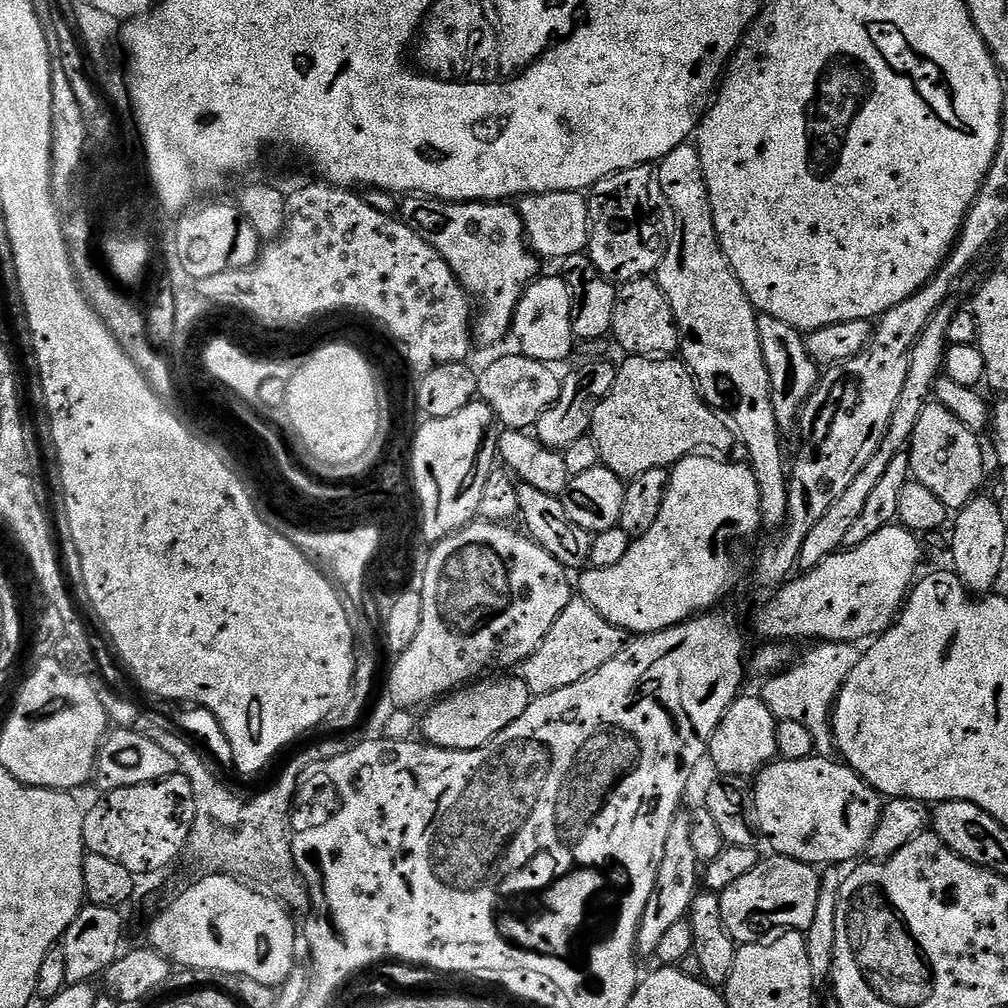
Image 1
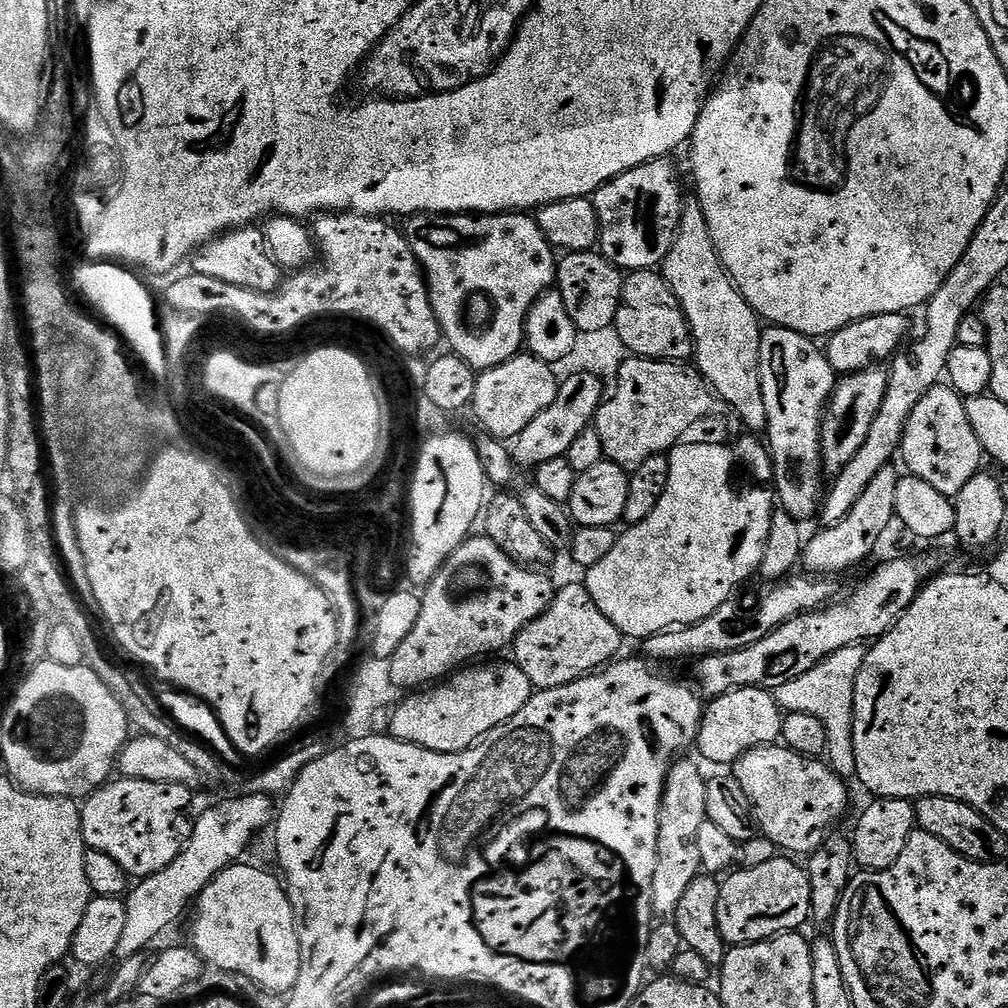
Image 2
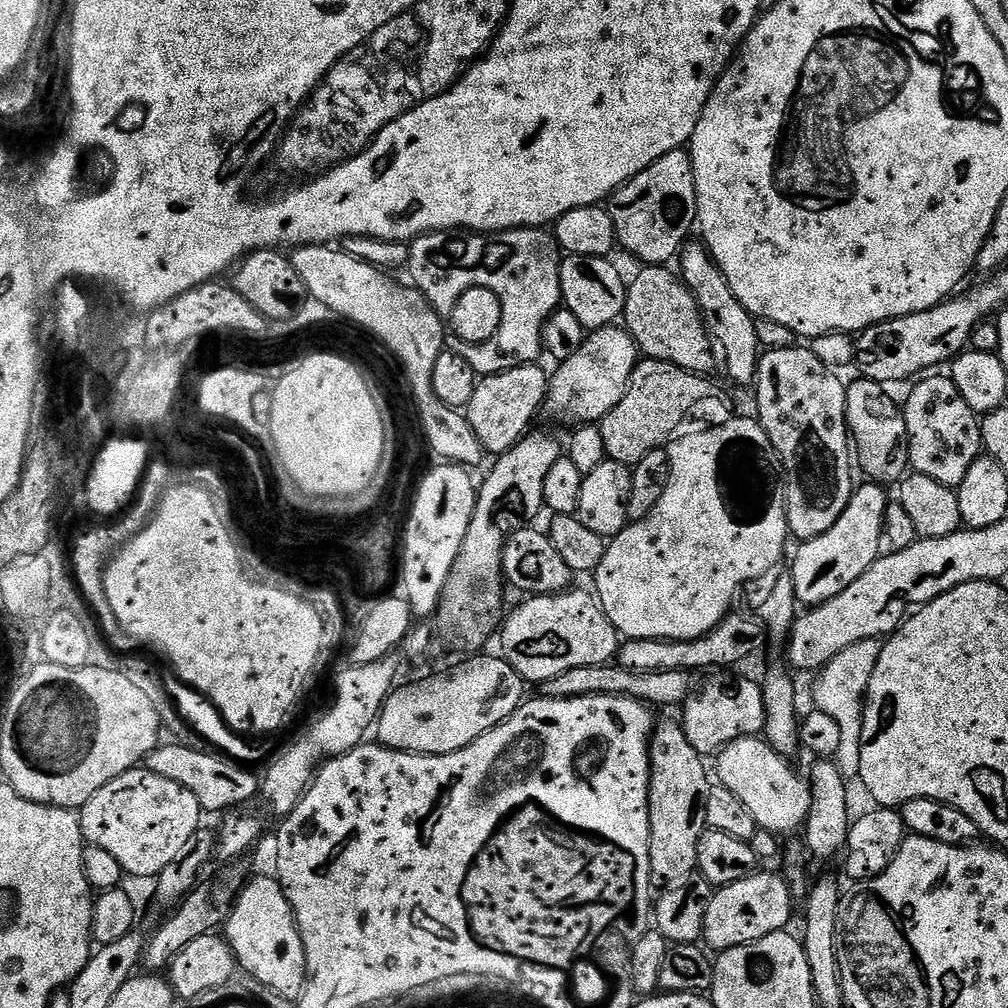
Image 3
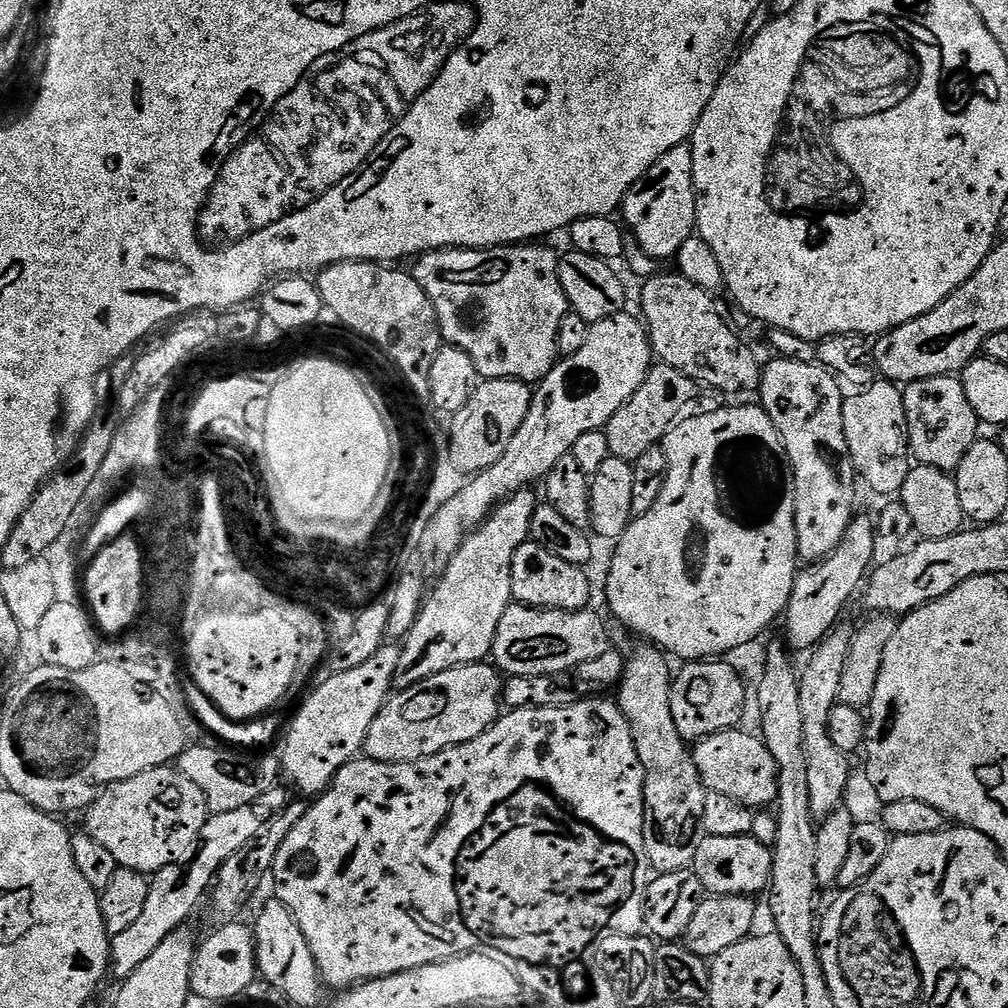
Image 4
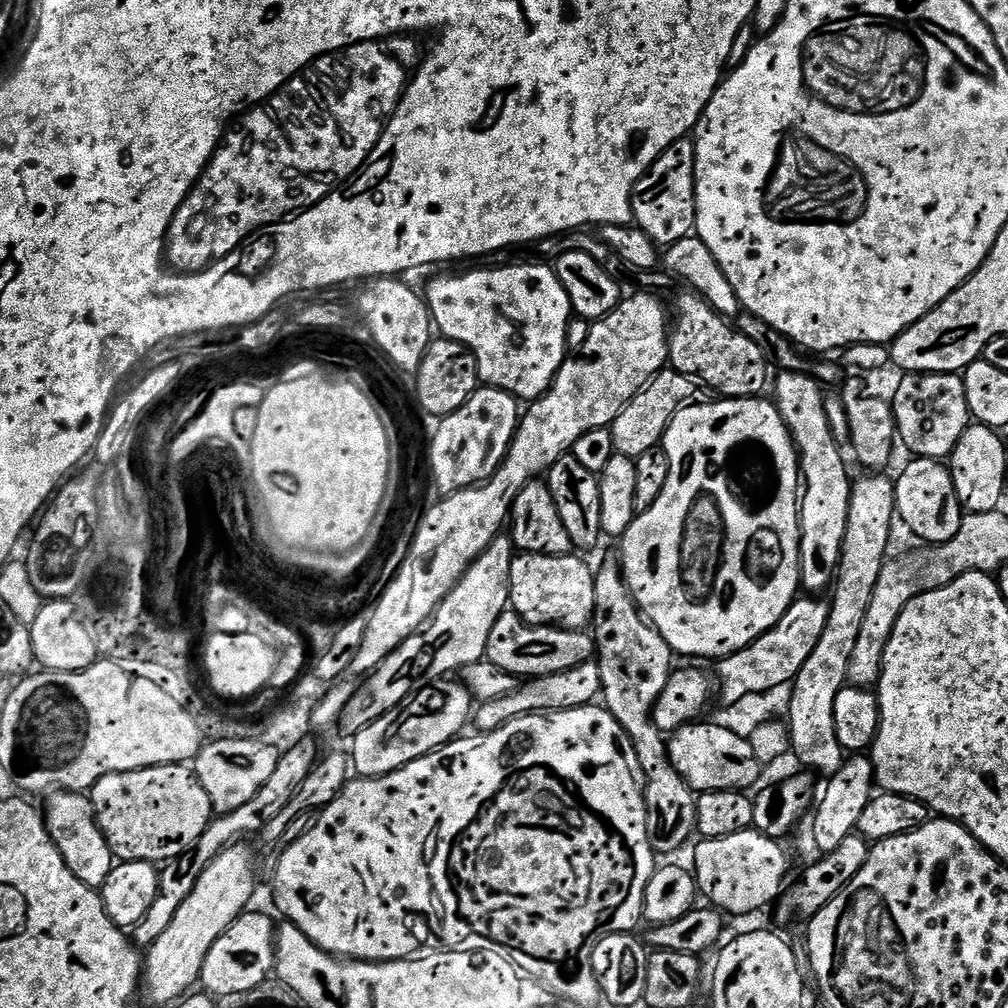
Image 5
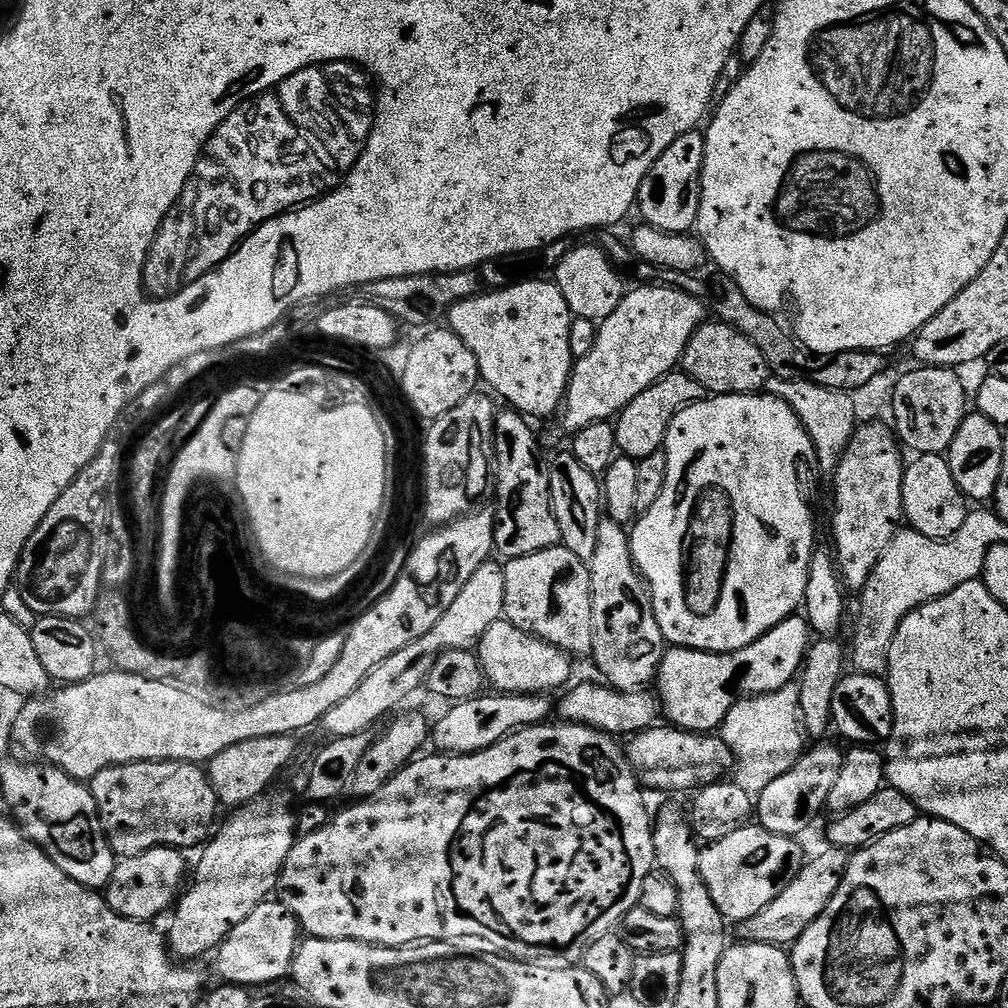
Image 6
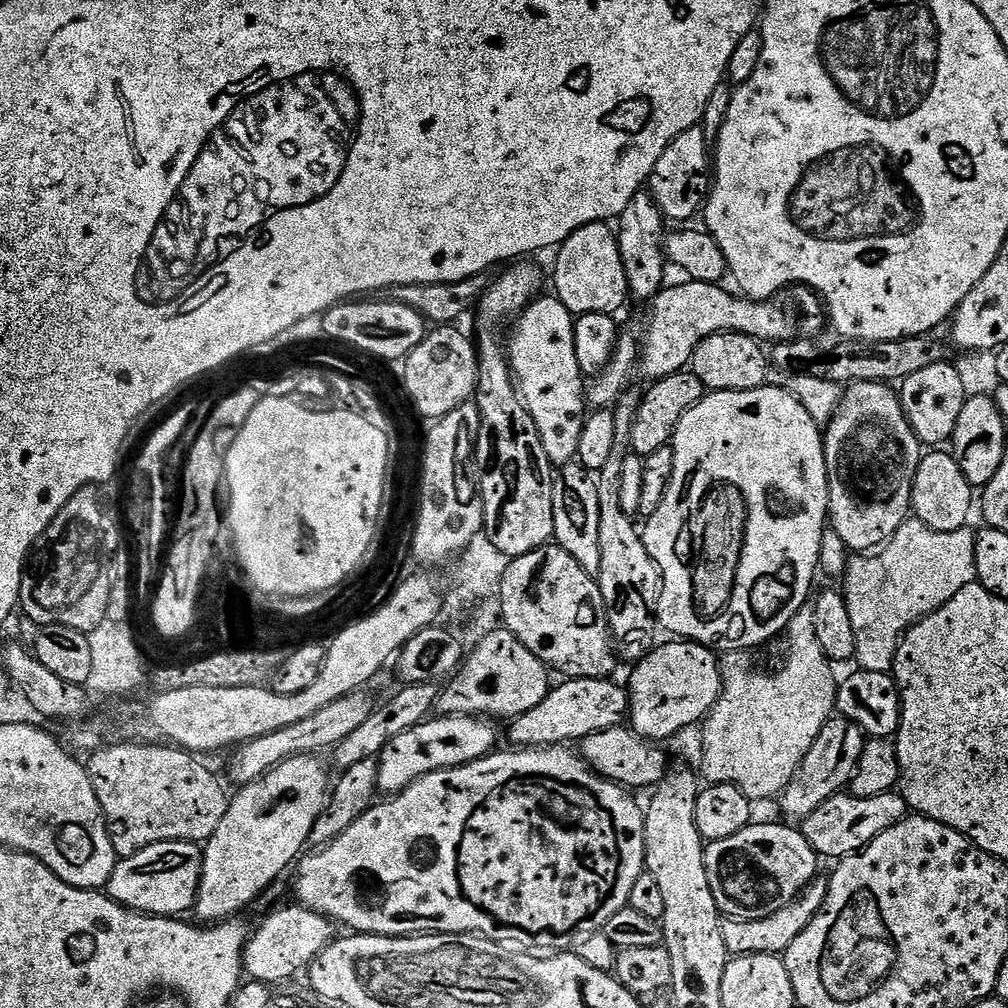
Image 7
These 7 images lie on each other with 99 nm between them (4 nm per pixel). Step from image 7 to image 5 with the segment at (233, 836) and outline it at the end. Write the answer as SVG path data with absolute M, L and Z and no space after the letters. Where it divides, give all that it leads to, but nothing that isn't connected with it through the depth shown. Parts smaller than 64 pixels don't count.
M237 842L224 848L202 870L202 878L194 886L190 898L178 906L174 922L147 949L142 960L142 984L148 988L148 996L156 1004L175 1005L200 984L202 966L210 946L230 930L230 926L249 907L256 892L256 856L247 848L247 843Z

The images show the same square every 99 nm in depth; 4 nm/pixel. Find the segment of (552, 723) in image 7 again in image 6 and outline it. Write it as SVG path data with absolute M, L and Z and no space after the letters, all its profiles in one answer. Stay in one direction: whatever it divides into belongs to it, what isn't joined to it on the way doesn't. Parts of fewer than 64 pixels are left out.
M580 684L577 688L569 687L563 693L565 696L558 700L559 719L570 724L597 728L600 732L607 732L613 738L631 737L657 723L656 715L659 717L662 709L659 699L651 691L619 692L617 688L600 684Z

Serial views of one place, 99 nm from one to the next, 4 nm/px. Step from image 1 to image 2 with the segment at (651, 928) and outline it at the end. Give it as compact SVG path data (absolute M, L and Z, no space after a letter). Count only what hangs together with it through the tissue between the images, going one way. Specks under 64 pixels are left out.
M677 759L668 772L660 807L660 825L658 826L658 858L654 866L654 886L652 887L652 910L657 917L675 917L678 902L686 894L690 882L701 875L698 858L698 829L707 820L706 786L708 780L700 773L701 765L695 759Z

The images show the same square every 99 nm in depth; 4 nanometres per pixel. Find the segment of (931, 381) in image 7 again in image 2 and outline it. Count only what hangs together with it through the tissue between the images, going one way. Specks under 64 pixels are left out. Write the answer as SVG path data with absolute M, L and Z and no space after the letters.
M941 382L926 390L926 395L914 406L914 414L910 414L910 422L906 422L904 437L900 443L899 455L904 456L904 464L911 475L922 478L922 482L930 482L938 494L956 497L982 470L980 463L986 457L982 446L970 427L970 418L966 418L965 397L955 392L947 383Z

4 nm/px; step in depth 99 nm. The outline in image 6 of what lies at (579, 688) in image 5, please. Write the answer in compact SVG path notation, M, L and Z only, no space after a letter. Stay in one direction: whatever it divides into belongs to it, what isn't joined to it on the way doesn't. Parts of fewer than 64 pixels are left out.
M513 692L499 694L481 694L472 700L456 702L440 721L435 721L430 732L430 744L437 753L450 756L469 756L486 750L498 741L505 740L513 732L521 732L534 724L543 724L553 715L554 700L548 694L523 696Z

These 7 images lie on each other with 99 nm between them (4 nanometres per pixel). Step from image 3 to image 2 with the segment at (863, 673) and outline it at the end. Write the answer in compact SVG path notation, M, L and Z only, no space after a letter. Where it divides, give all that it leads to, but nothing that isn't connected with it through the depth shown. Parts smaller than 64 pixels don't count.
M864 644L846 646L834 654L827 656L814 670L806 670L806 674L775 689L774 695L785 713L811 714L822 722L826 730L827 763L833 772L842 778L856 775L856 759L854 758L854 738L852 723L854 722L854 686L858 682L858 670L862 670L867 647Z

